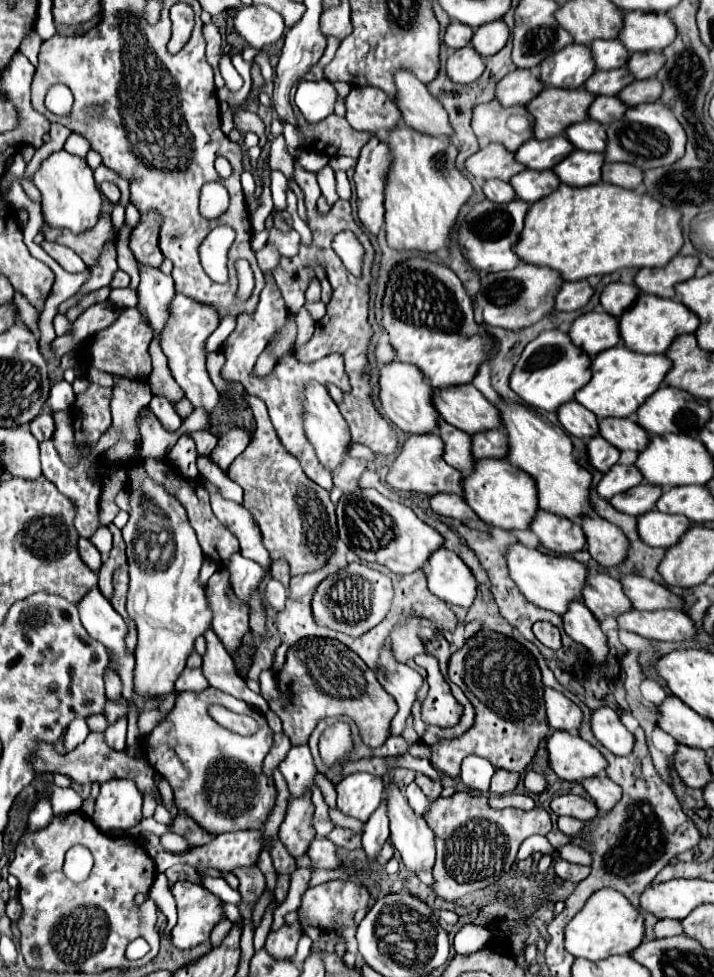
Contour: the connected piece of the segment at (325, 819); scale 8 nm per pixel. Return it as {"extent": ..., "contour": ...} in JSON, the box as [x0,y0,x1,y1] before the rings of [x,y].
{"extent":[311,788,333,836],"contour":[[[315,788],[315,794],[311,794],[311,800],[313,800],[313,806],[315,806],[313,828],[315,828],[317,836],[327,836],[333,830],[333,822],[329,820],[329,806],[325,804],[319,788]]]}

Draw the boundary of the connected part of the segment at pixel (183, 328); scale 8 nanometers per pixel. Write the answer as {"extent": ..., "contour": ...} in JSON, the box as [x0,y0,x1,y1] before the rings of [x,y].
{"extent":[159,294,219,412],"contour":[[[175,294],[169,304],[169,318],[165,322],[163,332],[159,334],[161,348],[169,358],[169,368],[173,372],[173,378],[183,388],[191,404],[195,408],[205,408],[207,412],[213,412],[215,406],[219,404],[219,392],[207,374],[206,352],[203,350],[203,344],[217,326],[219,326],[219,316],[215,314],[215,310],[211,310],[211,306],[199,306],[199,302],[195,304],[195,300],[183,294]]]}

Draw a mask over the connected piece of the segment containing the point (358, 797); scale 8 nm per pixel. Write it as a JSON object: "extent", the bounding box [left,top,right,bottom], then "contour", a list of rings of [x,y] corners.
{"extent":[337,772,383,824],"contour":[[[357,772],[337,784],[337,808],[363,824],[383,800],[383,778]]]}

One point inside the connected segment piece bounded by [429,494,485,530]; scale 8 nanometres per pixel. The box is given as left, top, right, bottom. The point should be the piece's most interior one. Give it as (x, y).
(450, 505)

